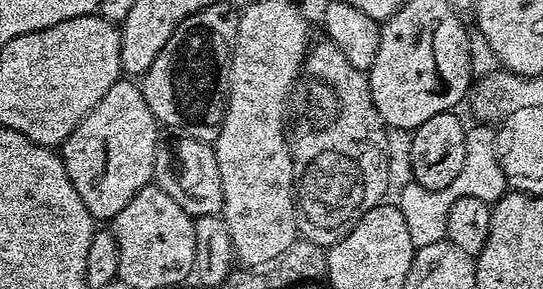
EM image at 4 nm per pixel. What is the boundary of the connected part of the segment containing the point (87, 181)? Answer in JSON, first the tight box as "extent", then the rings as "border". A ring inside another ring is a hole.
{"extent":[59,77,159,221],"border":[[[122,77],[115,85],[111,85],[111,89],[107,89],[107,93],[103,93],[103,101],[99,101],[99,105],[95,105],[95,109],[91,109],[83,121],[79,121],[79,125],[61,144],[59,154],[65,163],[67,177],[71,177],[75,193],[83,197],[83,205],[87,205],[94,220],[112,221],[121,212],[123,205],[127,205],[135,193],[139,193],[139,189],[150,186],[159,142],[157,130],[157,118],[151,113],[140,86],[132,78]]]}

